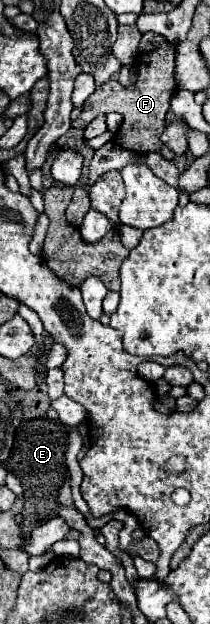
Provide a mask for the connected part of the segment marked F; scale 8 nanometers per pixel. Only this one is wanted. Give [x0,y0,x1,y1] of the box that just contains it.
[71,43,175,159]

